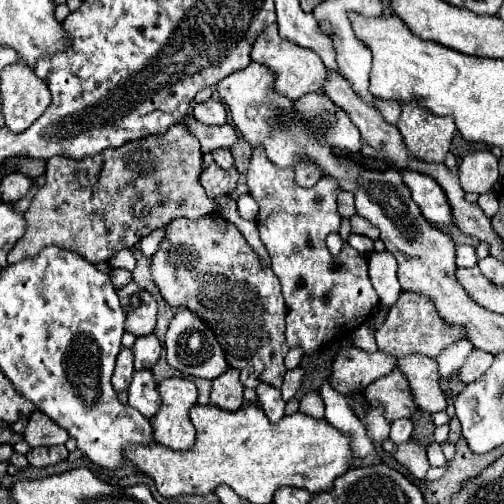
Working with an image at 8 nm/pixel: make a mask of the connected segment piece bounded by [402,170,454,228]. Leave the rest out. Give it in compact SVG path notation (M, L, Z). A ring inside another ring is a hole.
M404 170L402 178L404 178L404 182L408 182L412 200L418 204L418 208L422 210L422 216L426 220L430 220L434 226L440 226L440 228L454 224L448 198L432 176L414 172L414 170Z

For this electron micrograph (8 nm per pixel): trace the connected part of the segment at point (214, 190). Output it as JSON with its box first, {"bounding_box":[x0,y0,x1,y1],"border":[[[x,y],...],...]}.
{"bounding_box":[200,162,238,198],"border":[[[214,162],[210,166],[206,166],[200,174],[200,184],[204,186],[206,194],[210,198],[218,198],[218,196],[226,196],[236,188],[238,182],[238,170],[232,168],[230,172],[224,172],[222,168],[218,168]]]}

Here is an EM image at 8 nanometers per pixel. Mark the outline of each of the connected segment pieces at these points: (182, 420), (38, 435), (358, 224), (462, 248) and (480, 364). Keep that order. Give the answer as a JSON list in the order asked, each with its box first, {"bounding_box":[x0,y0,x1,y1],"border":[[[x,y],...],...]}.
[{"bounding_box":[150,378,196,450],"border":[[[166,378],[158,382],[158,392],[162,396],[162,404],[160,404],[160,410],[150,418],[152,436],[156,438],[158,444],[164,444],[172,450],[188,450],[194,444],[194,428],[192,428],[192,422],[188,420],[188,408],[196,404],[194,382],[186,378]]]},{"bounding_box":[24,410,68,446],"border":[[[34,410],[28,418],[28,426],[24,430],[24,440],[34,446],[56,446],[68,440],[68,432],[60,428],[54,420],[44,416],[40,410]]]},{"bounding_box":[350,214,378,240],"border":[[[354,214],[354,216],[350,218],[350,222],[352,222],[352,232],[364,234],[364,236],[368,236],[368,238],[372,238],[372,240],[378,240],[378,228],[372,226],[368,220],[364,220],[362,216]]]},{"bounding_box":[456,244,478,268],"border":[[[458,244],[456,246],[456,266],[470,268],[470,266],[476,266],[476,264],[478,264],[478,260],[476,260],[476,254],[474,254],[474,246]]]},{"bounding_box":[458,350,494,384],"border":[[[484,350],[472,352],[472,356],[468,356],[468,360],[464,362],[464,368],[460,368],[460,372],[458,372],[460,380],[464,384],[480,380],[484,376],[484,372],[492,366],[492,360],[494,360],[494,356],[484,352]]]}]

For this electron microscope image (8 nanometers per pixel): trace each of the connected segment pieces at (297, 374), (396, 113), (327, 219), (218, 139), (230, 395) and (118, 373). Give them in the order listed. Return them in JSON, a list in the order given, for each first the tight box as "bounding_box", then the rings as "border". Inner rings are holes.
[{"bounding_box":[282,368,304,402],"border":[[[294,368],[294,370],[288,370],[286,376],[284,376],[284,384],[282,384],[282,398],[288,402],[290,398],[294,398],[294,392],[300,388],[304,380],[304,370],[302,368]]]},{"bounding_box":[374,98,402,126],"border":[[[374,98],[374,108],[382,114],[382,118],[384,118],[388,124],[396,126],[396,122],[398,122],[398,118],[400,118],[400,108],[402,108],[402,104],[400,104],[398,100]]]},{"bounding_box":[248,148,380,354],"border":[[[256,148],[252,154],[250,170],[248,170],[248,186],[250,196],[258,202],[260,212],[256,216],[260,240],[268,248],[272,256],[272,272],[276,272],[282,284],[282,296],[286,300],[286,340],[288,346],[302,346],[306,354],[316,352],[320,346],[348,338],[354,328],[368,322],[368,312],[376,308],[380,302],[370,278],[368,278],[368,264],[366,258],[356,252],[352,246],[342,246],[340,254],[334,258],[326,248],[326,236],[330,232],[338,232],[340,228],[340,214],[336,212],[336,196],[338,184],[328,180],[318,180],[312,188],[300,188],[294,182],[294,166],[292,168],[276,168],[264,156],[264,148]]]},{"bounding_box":[182,116,236,152],"border":[[[192,116],[182,118],[182,124],[188,126],[188,130],[198,138],[202,152],[212,152],[216,148],[228,148],[236,142],[236,130],[230,124],[222,126],[204,126]]]},{"bounding_box":[210,368,244,412],"border":[[[228,368],[222,376],[218,376],[212,382],[210,402],[222,410],[234,412],[244,402],[242,392],[244,392],[244,386],[240,384],[240,372],[236,372],[236,368]]]},{"bounding_box":[112,348,134,392],"border":[[[122,348],[120,356],[116,358],[116,370],[114,370],[114,376],[112,376],[112,386],[116,388],[116,392],[128,388],[128,384],[132,380],[132,374],[134,374],[134,356],[132,356],[132,350]]]}]

